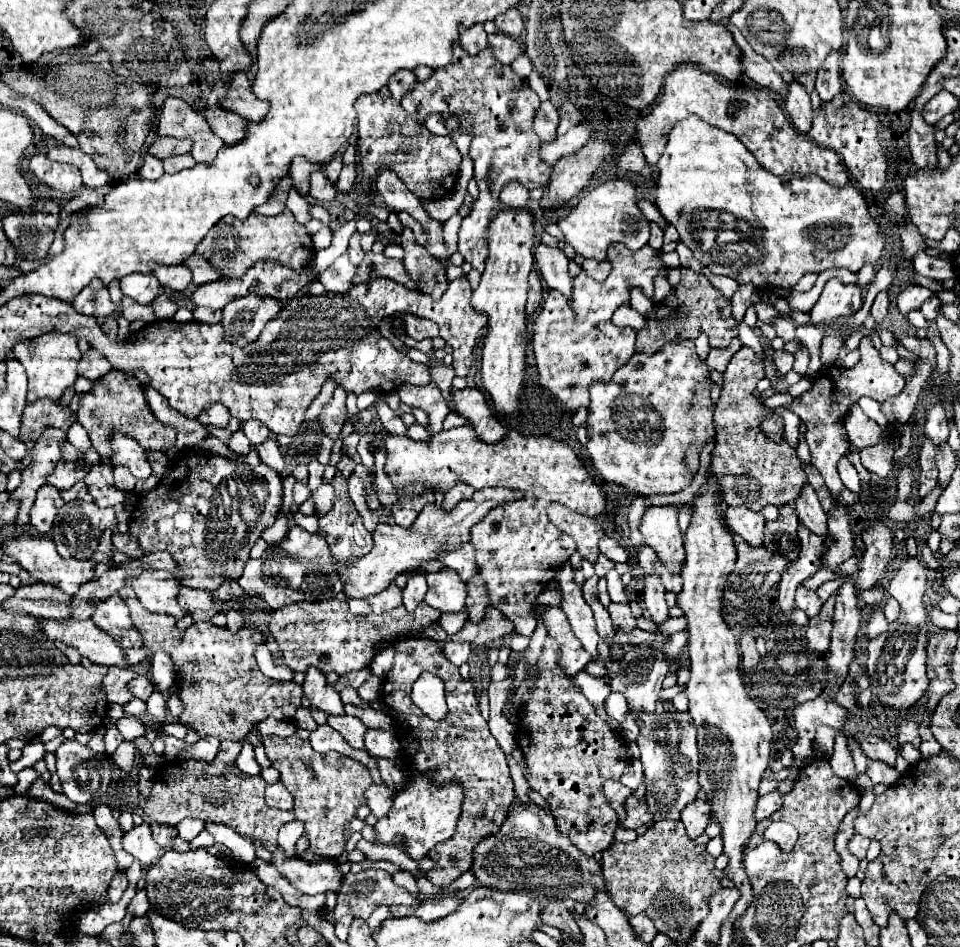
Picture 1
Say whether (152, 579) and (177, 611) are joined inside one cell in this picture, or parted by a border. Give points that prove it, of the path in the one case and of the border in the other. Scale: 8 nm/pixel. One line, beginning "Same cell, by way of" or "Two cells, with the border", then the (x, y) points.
Same cell, by way of (175, 610)

